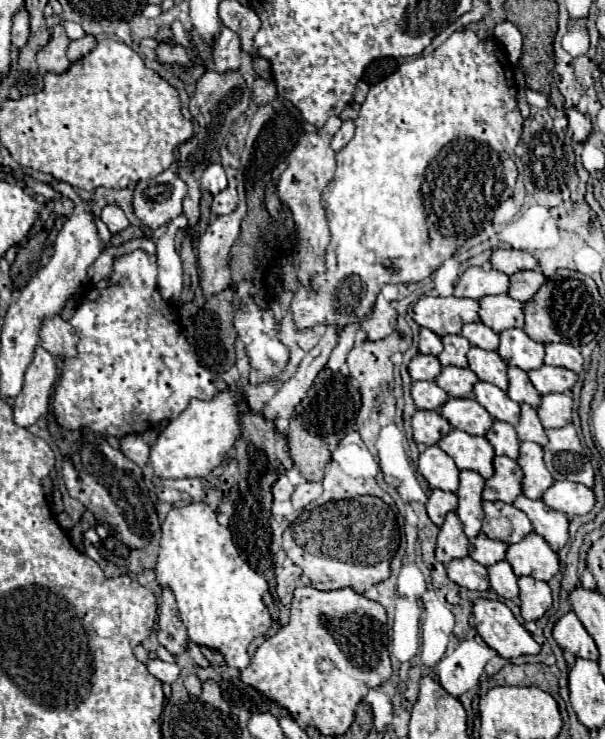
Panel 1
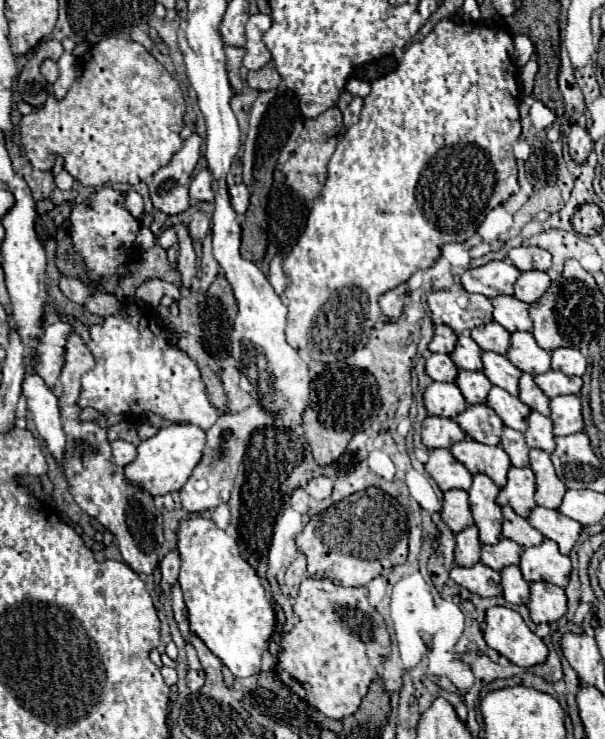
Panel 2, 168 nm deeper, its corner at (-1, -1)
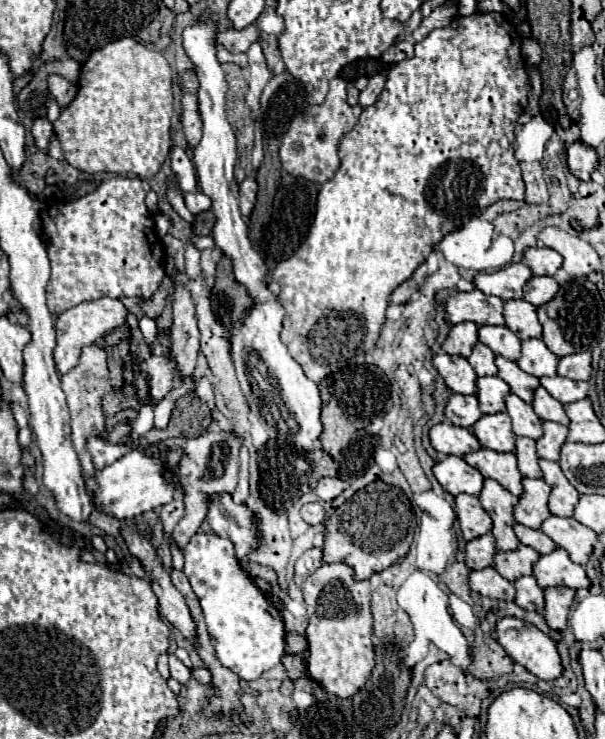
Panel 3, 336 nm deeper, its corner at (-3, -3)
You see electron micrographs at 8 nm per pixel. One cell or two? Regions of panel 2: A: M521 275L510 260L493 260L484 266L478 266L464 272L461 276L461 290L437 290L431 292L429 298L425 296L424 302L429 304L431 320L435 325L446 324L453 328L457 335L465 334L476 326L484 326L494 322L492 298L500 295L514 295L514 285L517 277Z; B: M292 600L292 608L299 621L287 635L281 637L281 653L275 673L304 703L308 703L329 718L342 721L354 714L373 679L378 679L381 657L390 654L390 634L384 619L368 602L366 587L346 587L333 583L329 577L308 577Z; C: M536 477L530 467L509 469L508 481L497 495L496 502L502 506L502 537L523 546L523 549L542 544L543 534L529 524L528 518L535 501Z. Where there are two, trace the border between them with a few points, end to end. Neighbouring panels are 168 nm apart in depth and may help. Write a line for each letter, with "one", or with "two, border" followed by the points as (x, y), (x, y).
A: two, border (462, 288), (471, 292), (482, 293), (491, 299)
B: one
C: two, border (502, 507), (509, 506), (527, 519)

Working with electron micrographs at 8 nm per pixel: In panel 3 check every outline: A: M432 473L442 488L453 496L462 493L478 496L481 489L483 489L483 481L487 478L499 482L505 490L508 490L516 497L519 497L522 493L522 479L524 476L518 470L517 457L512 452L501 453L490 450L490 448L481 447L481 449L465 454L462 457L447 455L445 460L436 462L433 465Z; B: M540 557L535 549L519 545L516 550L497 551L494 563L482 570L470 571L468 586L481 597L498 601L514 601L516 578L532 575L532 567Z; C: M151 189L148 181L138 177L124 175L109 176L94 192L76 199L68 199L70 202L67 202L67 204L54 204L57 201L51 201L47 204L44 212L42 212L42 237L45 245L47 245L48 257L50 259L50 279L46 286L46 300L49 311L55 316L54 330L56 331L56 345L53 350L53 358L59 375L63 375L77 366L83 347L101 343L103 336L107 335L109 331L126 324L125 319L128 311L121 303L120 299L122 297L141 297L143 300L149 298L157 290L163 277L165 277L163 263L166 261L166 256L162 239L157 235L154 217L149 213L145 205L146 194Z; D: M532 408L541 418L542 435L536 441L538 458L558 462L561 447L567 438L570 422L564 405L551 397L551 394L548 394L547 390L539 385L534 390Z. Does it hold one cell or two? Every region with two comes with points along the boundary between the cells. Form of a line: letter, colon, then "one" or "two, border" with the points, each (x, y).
A: two, border (462, 456), (473, 466), (484, 478)
B: two, border (491, 566), (502, 575), (513, 582)
C: two, border (119, 299), (104, 296), (89, 301), (81, 301), (55, 316)
D: two, border (541, 421), (549, 419), (567, 425)

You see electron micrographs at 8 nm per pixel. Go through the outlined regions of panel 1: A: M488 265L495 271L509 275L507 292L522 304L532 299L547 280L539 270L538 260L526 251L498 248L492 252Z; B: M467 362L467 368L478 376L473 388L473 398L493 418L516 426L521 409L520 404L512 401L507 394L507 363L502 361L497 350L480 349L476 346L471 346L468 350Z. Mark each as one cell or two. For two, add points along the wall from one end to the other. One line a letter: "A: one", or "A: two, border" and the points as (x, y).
A: two, border (538, 270), (518, 270), (509, 275)
B: two, border (478, 380), (495, 384), (506, 392)

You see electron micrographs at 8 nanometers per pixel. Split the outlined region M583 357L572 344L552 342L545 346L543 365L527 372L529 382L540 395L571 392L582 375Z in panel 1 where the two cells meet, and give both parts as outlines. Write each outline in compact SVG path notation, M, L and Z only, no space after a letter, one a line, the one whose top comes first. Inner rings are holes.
M552 342L545 346L545 357L543 364L564 367L564 370L574 371L574 373L582 375L583 357L579 350L572 344Z
M541 365L527 372L529 382L540 395L571 392L572 387L579 379L574 371L564 370L564 367Z

